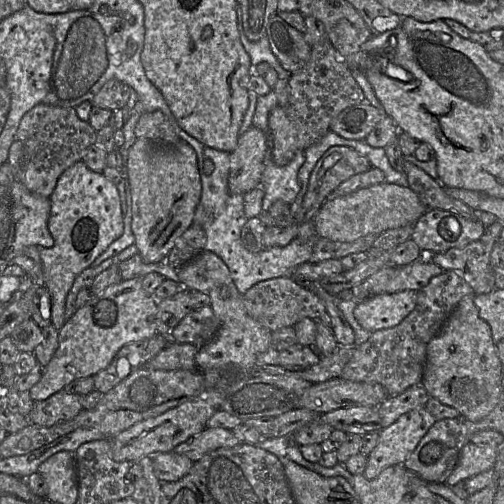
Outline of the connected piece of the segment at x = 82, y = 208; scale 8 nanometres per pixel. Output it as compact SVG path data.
M81 160L59 177L49 197L48 229L54 239L51 248L38 247L43 264L45 287L50 294L52 325L59 330L66 322L65 303L75 278L124 231L124 217L116 185L103 173L91 171Z

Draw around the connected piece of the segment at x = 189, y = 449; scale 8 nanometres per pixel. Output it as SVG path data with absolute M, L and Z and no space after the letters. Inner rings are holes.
M205 428L179 444L174 452L188 457L193 462L200 460L207 453L219 448L229 448L241 444L233 432L224 428Z

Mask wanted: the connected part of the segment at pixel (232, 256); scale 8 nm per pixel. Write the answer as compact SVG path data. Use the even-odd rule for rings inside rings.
M208 146L204 147L204 160L210 159L214 164L211 174L204 171L204 161L201 170L201 197L196 207L193 224L199 225L206 233L205 250L218 255L228 266L231 277L238 289L244 295L258 282L278 277L292 277L296 268L309 261L314 244L319 238L313 221L299 226L298 236L288 245L264 248L259 252L249 251L242 243L241 231L248 218L244 212L244 195L233 194L228 188L230 169L230 153Z

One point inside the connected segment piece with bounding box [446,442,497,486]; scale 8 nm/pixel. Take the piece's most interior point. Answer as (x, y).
(473, 459)

